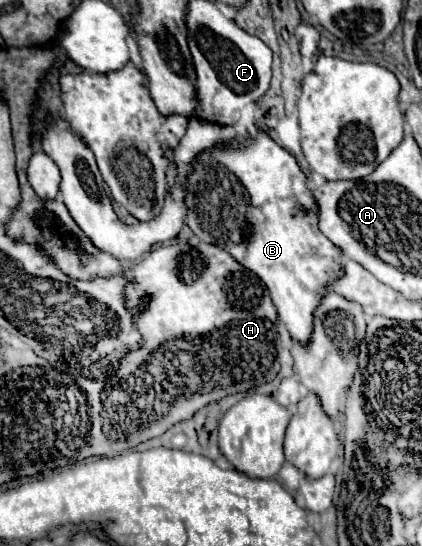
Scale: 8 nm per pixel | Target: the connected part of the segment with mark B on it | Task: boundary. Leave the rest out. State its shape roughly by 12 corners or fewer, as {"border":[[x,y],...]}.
{"border":[[266,132],[184,180],[186,224],[308,342],[340,272],[296,160]]}

